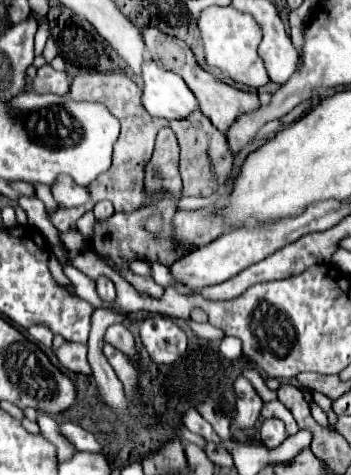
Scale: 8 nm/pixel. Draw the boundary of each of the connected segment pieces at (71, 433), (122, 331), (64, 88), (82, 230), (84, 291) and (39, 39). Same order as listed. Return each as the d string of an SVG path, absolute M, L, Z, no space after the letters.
M62 422L60 424L60 432L62 436L76 448L76 450L90 450L90 452L100 452L100 444L96 440L96 436L72 422Z
M114 324L114 326L110 326L108 330L106 330L106 334L104 334L104 342L106 344L112 344L114 348L118 348L120 352L124 352L126 356L130 356L130 358L138 358L138 352L136 352L136 348L134 348L134 338L132 338L132 334L122 326L122 324Z
M50 64L38 68L36 76L30 80L30 90L36 94L58 94L64 96L70 88L70 76L66 72L56 72Z
M86 212L77 222L76 227L78 232L88 240L92 236L92 228L94 228L94 214Z
M66 264L66 266L64 266L64 274L72 280L74 290L76 290L76 294L78 294L80 298L88 300L90 304L92 304L92 302L100 302L100 298L96 296L94 280L90 280L88 276L84 276L84 274L82 274L78 268L74 268L72 264Z
M42 18L40 26L38 26L38 32L36 32L36 54L42 54L42 48L46 44L48 36L50 36L50 26L48 26L46 18Z

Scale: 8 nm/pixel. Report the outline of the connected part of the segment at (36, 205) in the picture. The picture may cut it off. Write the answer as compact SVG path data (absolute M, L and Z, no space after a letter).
M22 196L18 200L18 204L26 210L30 226L36 226L50 244L60 244L60 238L58 238L60 232L56 228L52 228L52 224L48 224L48 214L46 214L44 202L40 198L36 198L36 196Z

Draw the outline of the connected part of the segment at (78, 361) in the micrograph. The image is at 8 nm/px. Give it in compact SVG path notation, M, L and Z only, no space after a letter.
M64 342L60 348L54 348L56 358L60 360L60 364L64 368L68 368L70 372L82 372L82 374L92 374L88 358L86 358L86 344L80 342Z

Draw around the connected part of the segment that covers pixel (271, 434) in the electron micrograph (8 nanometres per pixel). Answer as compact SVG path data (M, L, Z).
M278 418L264 420L264 424L262 424L262 442L264 442L266 448L272 450L272 448L280 446L286 438L288 438L288 432L286 432L282 420L278 420Z

